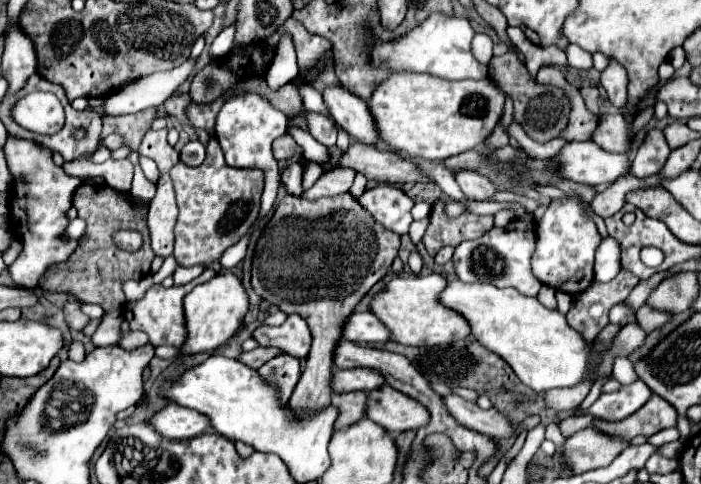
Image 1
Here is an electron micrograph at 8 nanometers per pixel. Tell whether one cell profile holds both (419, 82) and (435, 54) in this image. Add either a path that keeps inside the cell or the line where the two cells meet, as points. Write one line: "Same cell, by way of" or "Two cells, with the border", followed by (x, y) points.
Two cells, with the border (393, 72), (427, 73), (430, 75), (435, 75), (436, 77), (442, 79), (449, 80), (484, 80), (489, 78)

